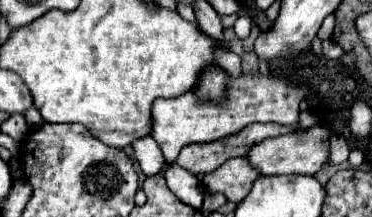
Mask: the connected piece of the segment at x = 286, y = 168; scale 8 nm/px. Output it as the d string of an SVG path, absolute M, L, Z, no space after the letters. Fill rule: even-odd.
M315 124L301 132L291 132L285 136L275 136L271 140L263 140L257 148L251 148L247 154L253 168L257 168L263 176L275 174L317 174L329 162L329 128L323 124Z

